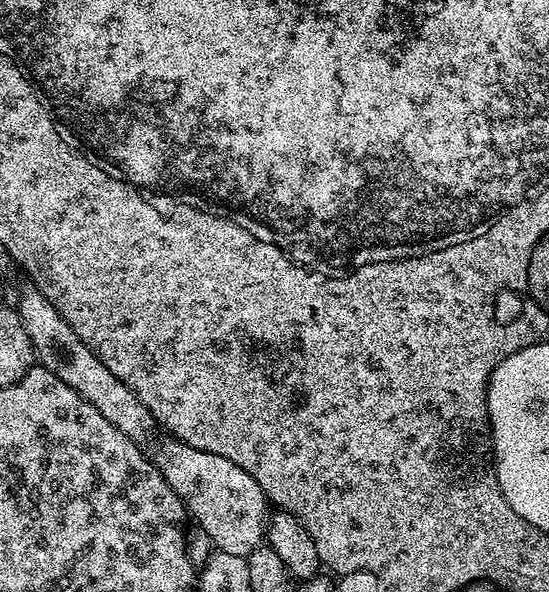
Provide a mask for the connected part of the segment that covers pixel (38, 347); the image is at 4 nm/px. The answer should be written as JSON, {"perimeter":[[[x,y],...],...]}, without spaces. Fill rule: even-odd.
{"perimeter":[[[30,284],[24,286],[19,294],[17,322],[25,328],[41,365],[72,386],[89,404],[93,404],[93,408],[97,408],[97,412],[101,412],[101,416],[105,416],[105,420],[109,420],[109,424],[125,432],[129,440],[146,451],[169,488],[177,492],[188,515],[203,529],[204,536],[215,545],[218,553],[246,558],[258,546],[264,545],[269,503],[261,484],[257,484],[243,468],[237,468],[237,464],[225,460],[225,456],[201,452],[166,432],[160,432],[149,408],[145,408],[145,404],[141,404],[139,397],[128,386],[121,384],[121,380],[112,378],[99,358],[79,362],[83,357],[88,357],[87,347],[38,288]]]}

